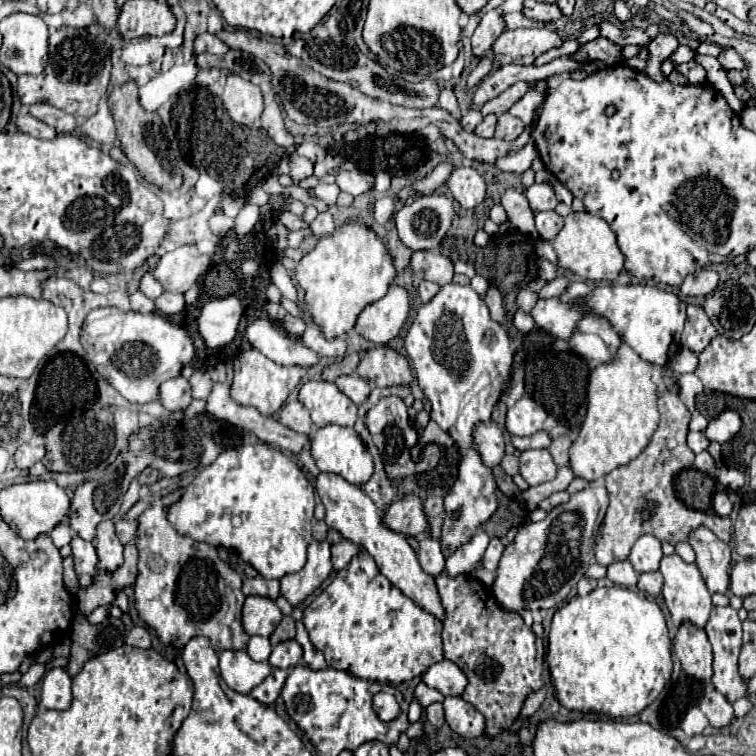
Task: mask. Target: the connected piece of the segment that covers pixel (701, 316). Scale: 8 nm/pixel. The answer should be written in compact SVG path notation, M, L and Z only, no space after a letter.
M689 304L685 328L683 328L683 334L681 334L681 344L699 354L709 346L709 342L715 336L717 336L717 332L715 332L713 324L709 322L709 316L705 314L705 310Z

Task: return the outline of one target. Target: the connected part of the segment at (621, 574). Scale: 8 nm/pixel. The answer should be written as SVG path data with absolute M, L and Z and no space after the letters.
M623 560L623 562L613 562L609 568L607 568L607 578L617 584L617 586L625 586L625 588L631 588L637 584L639 580L639 574L633 570L633 566L629 564L629 560Z

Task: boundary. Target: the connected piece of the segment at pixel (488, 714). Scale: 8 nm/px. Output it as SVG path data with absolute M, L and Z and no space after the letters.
M443 572L435 582L447 610L447 620L443 622L445 658L455 662L469 680L461 698L485 716L487 736L497 736L519 716L523 700L543 686L541 670L546 656L543 641L537 642L519 614L503 612L495 604L491 590L475 580L475 576L449 578Z

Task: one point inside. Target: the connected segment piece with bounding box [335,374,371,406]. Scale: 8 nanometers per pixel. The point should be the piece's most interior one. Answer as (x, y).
(357, 389)

